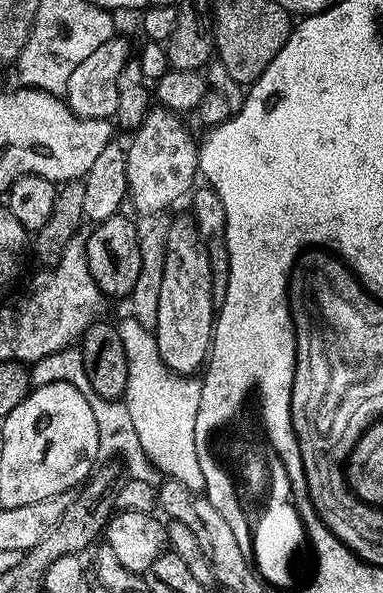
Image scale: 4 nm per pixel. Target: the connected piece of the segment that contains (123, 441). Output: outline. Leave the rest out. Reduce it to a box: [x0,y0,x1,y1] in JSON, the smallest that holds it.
[29,348,164,488]

